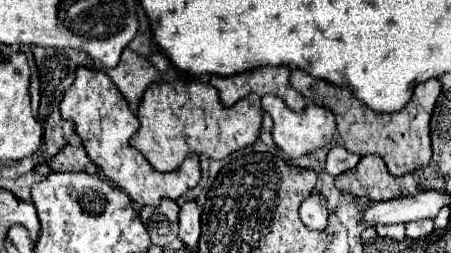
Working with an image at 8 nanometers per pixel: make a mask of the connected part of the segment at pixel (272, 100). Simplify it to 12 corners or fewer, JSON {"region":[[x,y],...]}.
{"region":[[264,96],[276,146],[290,158],[326,146],[336,120],[310,104],[292,112],[278,96]]}

